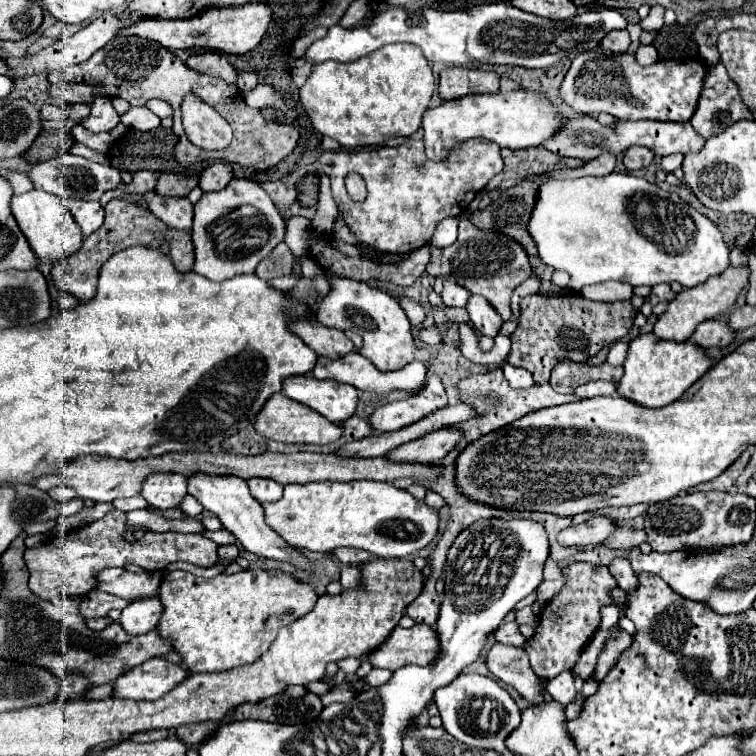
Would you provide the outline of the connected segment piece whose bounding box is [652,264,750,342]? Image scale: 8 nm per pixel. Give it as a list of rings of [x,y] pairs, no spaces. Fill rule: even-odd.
[[[730,264],[720,276],[714,276],[712,280],[708,280],[704,284],[698,284],[694,288],[682,290],[676,296],[676,300],[672,300],[668,304],[668,310],[658,316],[658,320],[656,320],[656,324],[652,328],[654,336],[658,336],[660,340],[686,342],[700,322],[710,320],[710,318],[726,312],[730,306],[734,306],[740,292],[748,286],[748,280],[750,280],[750,266],[732,266]]]

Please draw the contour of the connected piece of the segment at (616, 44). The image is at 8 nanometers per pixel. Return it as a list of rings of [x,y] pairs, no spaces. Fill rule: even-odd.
[[[616,30],[616,32],[608,32],[608,36],[604,36],[604,40],[600,40],[600,48],[614,52],[614,54],[622,54],[628,50],[630,44],[630,36],[626,30]]]

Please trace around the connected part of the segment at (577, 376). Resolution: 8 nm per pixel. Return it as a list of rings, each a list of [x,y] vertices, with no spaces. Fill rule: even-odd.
[[[560,362],[552,370],[550,386],[560,394],[574,394],[574,388],[580,384],[586,384],[590,380],[610,380],[618,382],[622,376],[622,366],[588,366],[588,364],[572,364],[572,362]]]

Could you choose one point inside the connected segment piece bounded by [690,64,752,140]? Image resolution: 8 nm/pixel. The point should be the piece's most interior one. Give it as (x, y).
(720, 106)

